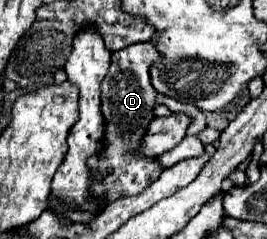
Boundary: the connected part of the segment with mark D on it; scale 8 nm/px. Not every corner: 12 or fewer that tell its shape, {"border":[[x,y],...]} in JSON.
{"border":[[151,41],[113,53],[103,81],[107,201],[137,195],[161,173],[135,159],[153,119]]}

